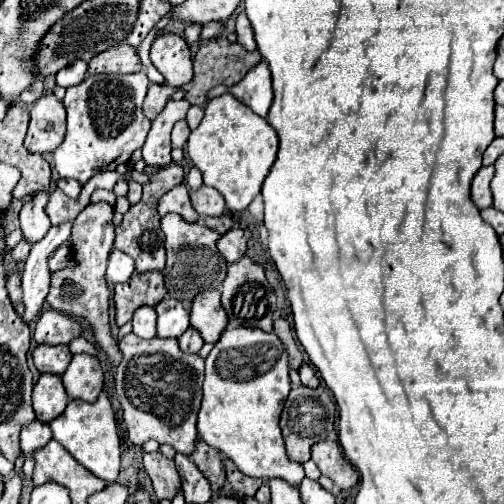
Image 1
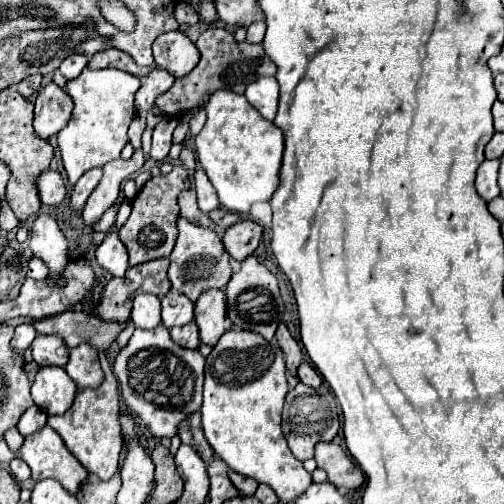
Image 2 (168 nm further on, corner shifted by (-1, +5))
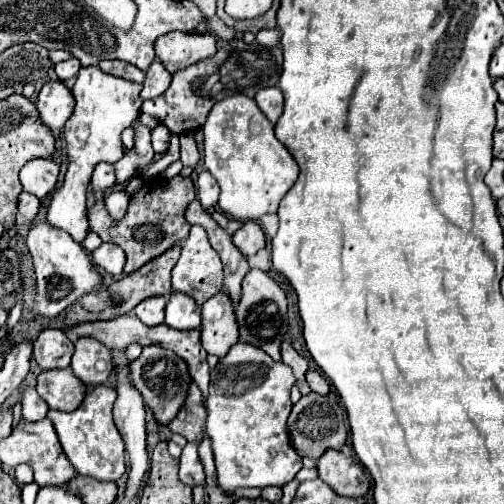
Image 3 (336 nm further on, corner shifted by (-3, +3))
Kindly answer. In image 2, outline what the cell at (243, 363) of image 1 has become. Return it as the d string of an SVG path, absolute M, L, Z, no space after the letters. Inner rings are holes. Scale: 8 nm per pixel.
M227 331L213 347L205 365L201 425L203 433L219 459L227 463L231 471L255 479L257 483L271 485L279 501L295 501L311 481L311 473L303 469L303 463L293 457L281 431L281 409L287 395L287 375L281 349L275 343L265 341L261 335L251 331Z

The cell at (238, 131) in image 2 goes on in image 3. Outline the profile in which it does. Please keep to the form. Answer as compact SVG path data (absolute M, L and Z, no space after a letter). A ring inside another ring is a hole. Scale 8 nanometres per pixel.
M231 95L217 101L203 125L203 163L219 181L219 207L225 215L239 221L257 221L265 213L275 213L283 195L295 185L299 165L273 133L273 125L257 103L245 95Z

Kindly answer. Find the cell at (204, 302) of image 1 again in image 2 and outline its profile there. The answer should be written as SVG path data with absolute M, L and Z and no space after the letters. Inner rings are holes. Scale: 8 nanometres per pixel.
M209 289L195 301L195 323L199 327L201 343L211 347L231 329L223 289Z

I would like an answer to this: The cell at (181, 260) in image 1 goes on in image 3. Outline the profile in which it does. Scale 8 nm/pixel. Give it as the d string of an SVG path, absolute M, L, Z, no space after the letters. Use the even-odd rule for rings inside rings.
M193 225L189 237L181 243L181 257L173 267L173 289L193 297L199 305L203 305L209 297L223 289L223 265L215 249L209 245L209 237L203 227Z

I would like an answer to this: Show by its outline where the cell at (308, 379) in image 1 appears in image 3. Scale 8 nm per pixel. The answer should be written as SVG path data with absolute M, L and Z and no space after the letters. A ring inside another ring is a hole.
M309 369L307 371L307 383L309 383L311 391L315 391L319 395L327 395L329 393L329 383L317 369Z

